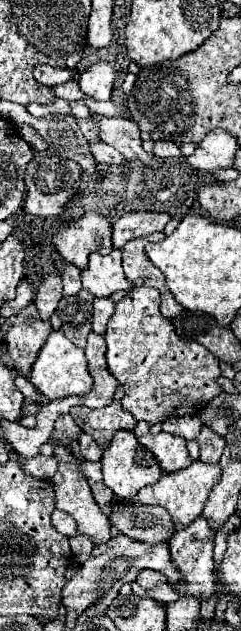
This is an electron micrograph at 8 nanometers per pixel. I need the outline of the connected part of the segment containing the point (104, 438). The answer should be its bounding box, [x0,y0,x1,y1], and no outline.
[71,401,135,449]

